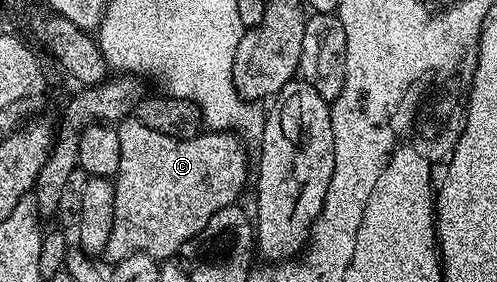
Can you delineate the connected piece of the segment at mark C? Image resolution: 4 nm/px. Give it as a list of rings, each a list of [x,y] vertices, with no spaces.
[[[125,118],[119,121],[116,128],[118,134],[118,146],[120,147],[120,157],[118,158],[118,170],[114,177],[116,188],[116,197],[114,198],[114,224],[113,230],[110,232],[109,241],[102,253],[103,259],[108,259],[109,262],[115,262],[122,258],[130,258],[130,254],[146,254],[153,256],[157,262],[167,261],[169,258],[181,251],[188,241],[200,233],[202,226],[206,226],[206,222],[210,222],[210,218],[214,218],[214,214],[218,214],[218,210],[222,210],[226,206],[237,203],[241,198],[240,191],[244,188],[244,183],[249,183],[250,180],[250,164],[248,168],[248,156],[244,153],[245,145],[242,143],[239,135],[230,132],[217,132],[215,130],[205,131],[199,136],[190,138],[189,140],[175,140],[166,134],[158,134],[158,130],[150,130],[150,126],[142,126],[142,122],[135,118]]]

